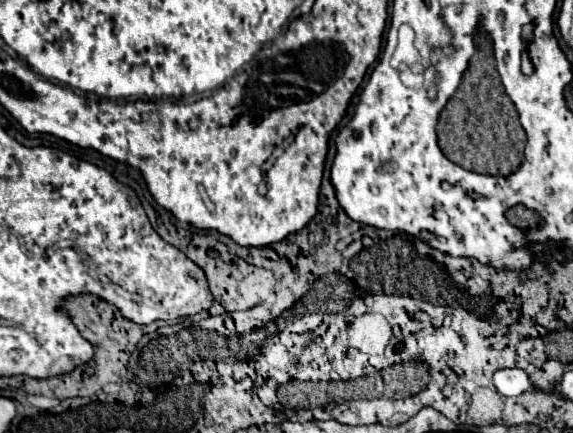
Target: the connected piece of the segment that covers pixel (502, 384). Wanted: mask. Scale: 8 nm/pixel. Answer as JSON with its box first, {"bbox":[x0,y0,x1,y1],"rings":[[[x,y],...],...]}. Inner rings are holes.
{"bbox":[493,370,533,396],"rings":[[[497,370],[497,374],[493,374],[493,384],[497,388],[499,394],[503,396],[519,396],[527,390],[533,390],[529,376],[523,370]]]}

